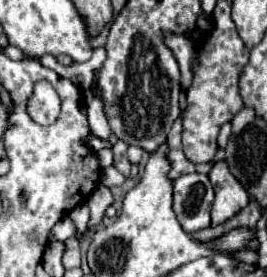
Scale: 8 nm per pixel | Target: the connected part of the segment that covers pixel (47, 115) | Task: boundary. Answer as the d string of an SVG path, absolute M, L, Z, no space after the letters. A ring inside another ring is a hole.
M39 82L29 100L29 114L37 124L53 124L59 116L59 104L61 100L53 86L49 82Z

